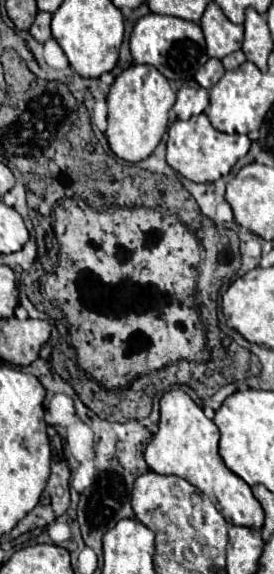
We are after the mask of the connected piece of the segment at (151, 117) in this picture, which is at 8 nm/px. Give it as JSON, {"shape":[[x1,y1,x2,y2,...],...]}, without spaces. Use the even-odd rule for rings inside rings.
{"shape":[[133,64,127,70,123,70,109,94,107,94,107,140,111,150,127,162,141,162,145,160,161,142,161,136,167,130,169,122,169,110,175,104,175,92,171,90,167,78,149,64]]}

